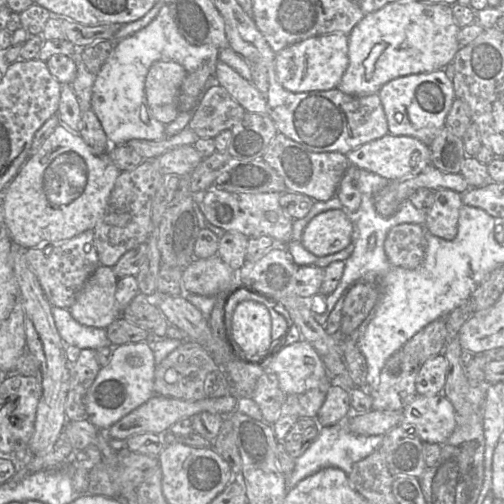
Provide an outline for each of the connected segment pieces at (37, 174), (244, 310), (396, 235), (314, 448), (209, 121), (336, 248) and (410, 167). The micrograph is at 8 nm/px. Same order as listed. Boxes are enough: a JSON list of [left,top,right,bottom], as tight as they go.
[[1,124,119,248],[228,301,272,359],[384,224,427,269],[286,416,383,489],[188,82,246,138],[301,209,354,257],[346,134,431,181]]

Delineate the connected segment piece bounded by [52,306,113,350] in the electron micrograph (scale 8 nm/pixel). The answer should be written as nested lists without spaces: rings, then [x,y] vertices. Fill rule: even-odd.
[[[52,306],[52,315],[57,331],[66,346],[93,350],[113,346],[105,329],[80,324],[68,309]]]

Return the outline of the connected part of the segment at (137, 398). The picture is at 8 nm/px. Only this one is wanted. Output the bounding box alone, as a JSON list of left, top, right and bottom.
[86,342,154,430]

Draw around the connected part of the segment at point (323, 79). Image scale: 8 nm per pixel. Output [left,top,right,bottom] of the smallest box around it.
[276,34,349,93]

